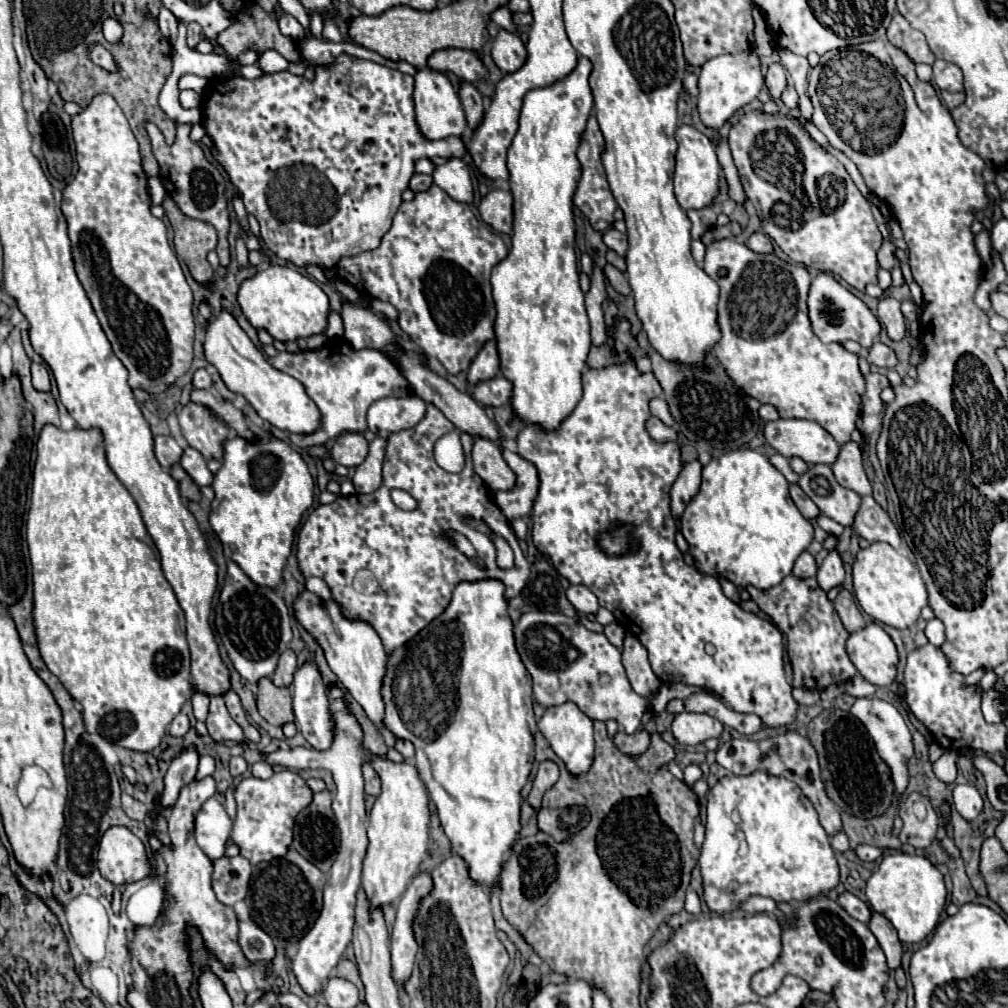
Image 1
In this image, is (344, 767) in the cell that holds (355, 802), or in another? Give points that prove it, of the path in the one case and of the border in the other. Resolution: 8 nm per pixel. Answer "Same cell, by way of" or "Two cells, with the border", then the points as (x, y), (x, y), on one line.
Same cell, by way of (354, 794)

